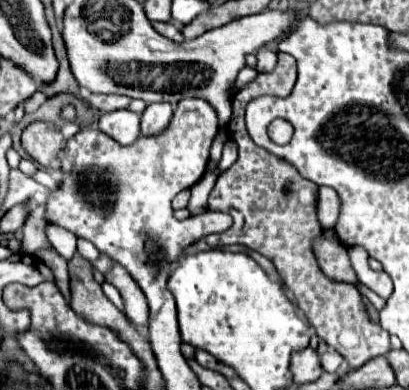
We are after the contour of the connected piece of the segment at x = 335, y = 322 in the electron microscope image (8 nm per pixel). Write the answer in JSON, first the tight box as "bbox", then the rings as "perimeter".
{"bbox":[205,53,391,367],"perimeter":[[[277,53],[277,67],[271,73],[259,73],[255,81],[247,83],[235,97],[231,99],[233,115],[229,123],[229,137],[239,145],[239,159],[219,175],[211,195],[209,209],[223,211],[233,217],[233,225],[229,231],[219,235],[209,235],[205,241],[211,247],[217,245],[245,245],[255,249],[263,257],[267,257],[285,287],[293,293],[297,307],[305,313],[307,321],[315,327],[317,335],[333,349],[337,349],[343,359],[351,367],[361,367],[369,359],[379,355],[387,355],[391,349],[389,333],[383,331],[379,323],[373,323],[363,307],[361,293],[347,283],[329,281],[323,271],[319,271],[317,259],[311,251],[313,239],[321,233],[319,221],[315,219],[315,191],[319,189],[315,183],[303,179],[295,167],[287,167],[275,155],[255,147],[251,137],[247,135],[243,115],[245,105],[261,95],[277,95],[287,97],[297,81],[297,65],[295,59],[287,53]]]}

